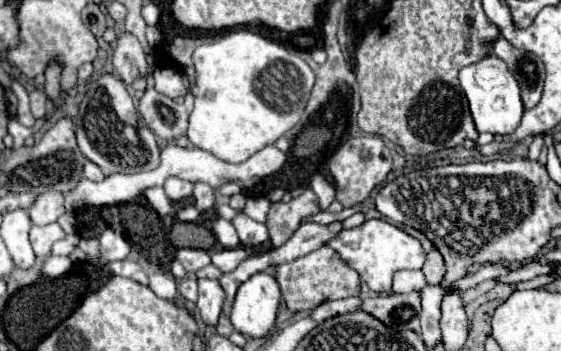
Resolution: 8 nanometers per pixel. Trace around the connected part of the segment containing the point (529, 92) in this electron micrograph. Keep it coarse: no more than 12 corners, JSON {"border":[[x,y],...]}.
{"border":[[503,36],[495,56],[507,62],[521,84],[525,108],[541,98],[545,66]]}

